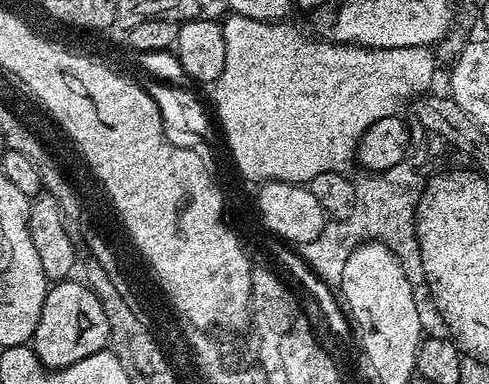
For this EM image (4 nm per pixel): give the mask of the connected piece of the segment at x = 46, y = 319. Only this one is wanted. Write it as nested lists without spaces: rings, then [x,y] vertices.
[[[74,278],[57,281],[47,291],[44,298],[44,306],[40,314],[40,322],[34,331],[32,347],[45,368],[67,368],[68,366],[72,366],[92,354],[103,351],[110,339],[109,320],[106,317],[101,302],[99,302],[91,288],[82,282],[77,284],[76,281],[77,279]]]

